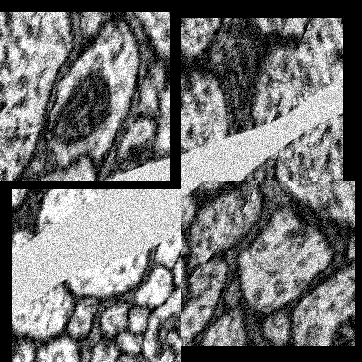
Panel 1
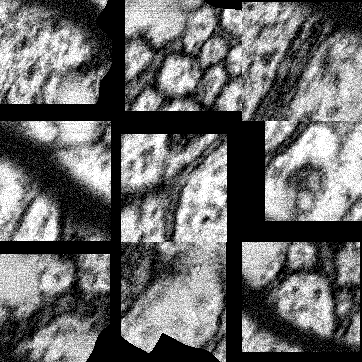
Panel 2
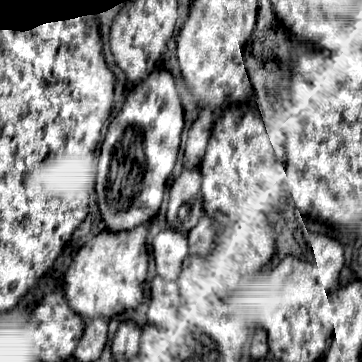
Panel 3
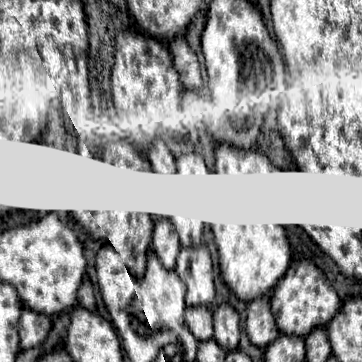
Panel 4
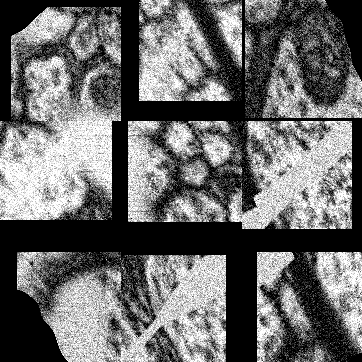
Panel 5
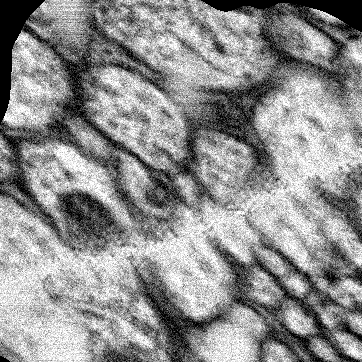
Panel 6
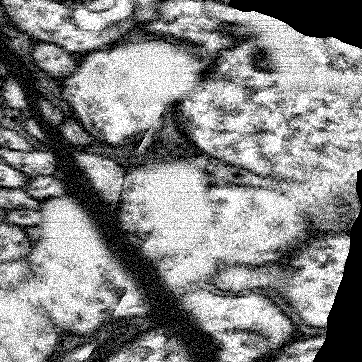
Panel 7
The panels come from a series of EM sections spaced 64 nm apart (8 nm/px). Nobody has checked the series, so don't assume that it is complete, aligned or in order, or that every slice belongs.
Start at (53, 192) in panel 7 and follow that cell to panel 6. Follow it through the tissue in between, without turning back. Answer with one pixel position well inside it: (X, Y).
(330, 315)

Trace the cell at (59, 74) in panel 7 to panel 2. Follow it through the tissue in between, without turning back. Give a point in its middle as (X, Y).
(302, 255)

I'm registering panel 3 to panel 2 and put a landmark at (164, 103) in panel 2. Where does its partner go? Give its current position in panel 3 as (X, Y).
(73, 357)

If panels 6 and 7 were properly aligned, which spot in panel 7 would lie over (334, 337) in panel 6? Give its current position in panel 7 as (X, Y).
(16, 200)

